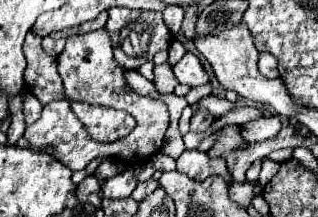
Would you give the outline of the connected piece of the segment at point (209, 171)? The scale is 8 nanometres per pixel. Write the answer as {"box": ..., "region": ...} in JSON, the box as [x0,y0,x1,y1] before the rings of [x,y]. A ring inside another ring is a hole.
{"box":[177,151,233,185],"region":[[[183,151],[183,155],[177,159],[177,171],[185,173],[193,181],[203,181],[209,177],[225,177],[229,185],[233,185],[233,179],[229,177],[229,171],[225,167],[223,159],[209,159],[201,151]]]}

